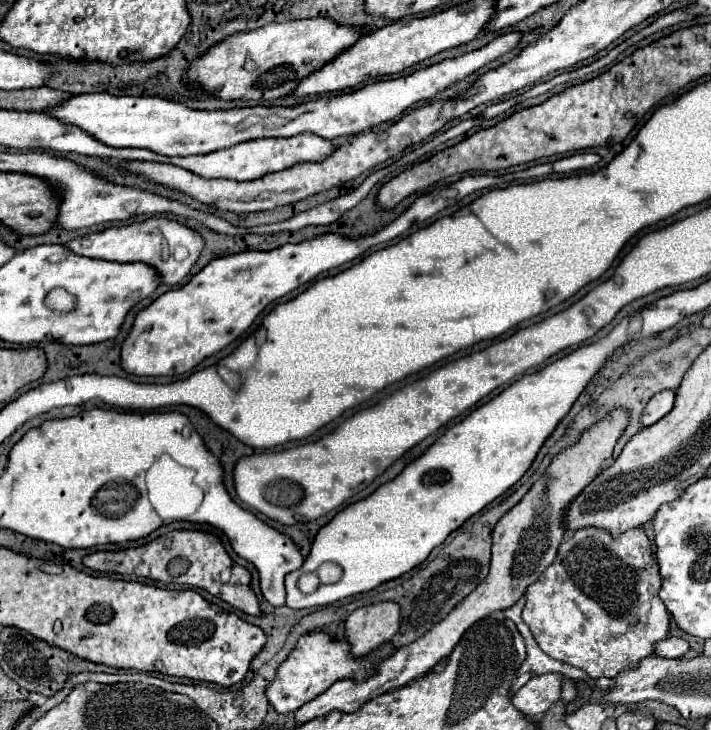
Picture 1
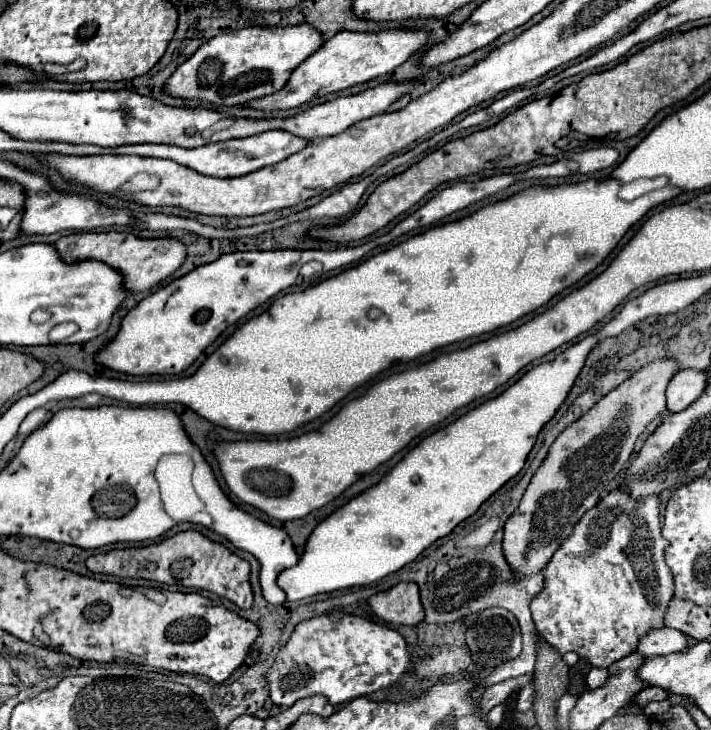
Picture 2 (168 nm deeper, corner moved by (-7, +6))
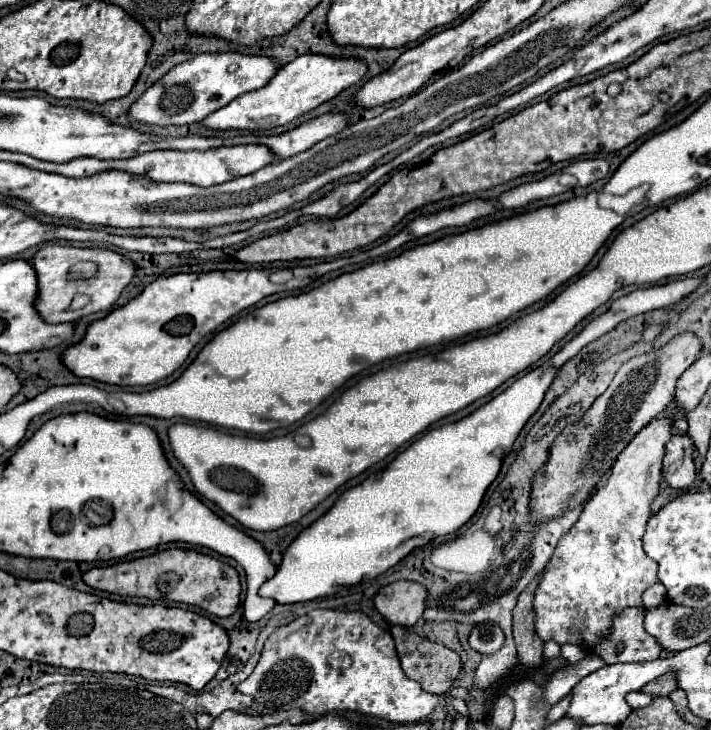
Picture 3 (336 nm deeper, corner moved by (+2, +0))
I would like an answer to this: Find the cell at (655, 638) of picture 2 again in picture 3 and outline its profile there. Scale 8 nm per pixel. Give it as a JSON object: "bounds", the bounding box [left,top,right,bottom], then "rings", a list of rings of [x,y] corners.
{"bounds":[592,608,660,664],"rings":[[[626,608],[616,614],[608,632],[602,636],[592,654],[600,656],[606,664],[618,662],[644,662],[660,658],[660,644],[644,630],[644,608]]]}

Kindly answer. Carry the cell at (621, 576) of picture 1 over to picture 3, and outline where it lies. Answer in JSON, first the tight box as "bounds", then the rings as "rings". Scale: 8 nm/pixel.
{"bounds":[534,414,674,648],"rings":[[[674,414],[658,416],[630,440],[630,444],[616,458],[608,480],[596,490],[596,494],[584,506],[578,522],[558,542],[556,552],[552,554],[552,560],[548,562],[534,596],[536,632],[542,640],[556,640],[558,644],[584,644],[592,648],[600,640],[600,636],[608,632],[612,616],[628,606],[642,606],[644,590],[658,580],[658,566],[646,556],[642,538],[646,532],[646,522],[650,518],[652,500],[656,498],[660,488],[662,458],[666,454],[664,446],[672,438],[672,424]]]}

